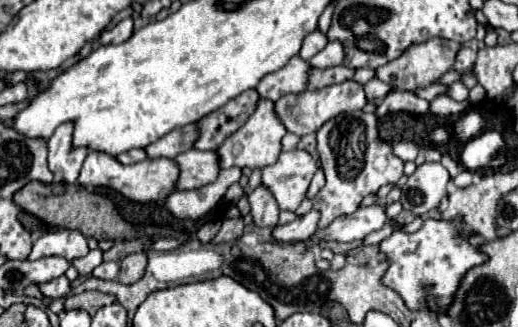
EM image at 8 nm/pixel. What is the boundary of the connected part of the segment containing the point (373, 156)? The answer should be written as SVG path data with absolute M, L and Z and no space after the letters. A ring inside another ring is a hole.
M343 112L339 116L327 120L327 124L323 124L323 128L317 130L317 152L321 158L321 168L325 170L325 178L327 178L327 184L313 198L313 208L321 214L319 228L327 228L327 224L331 224L331 220L335 220L343 214L355 212L361 206L363 198L375 193L375 190L379 190L382 186L396 184L403 176L403 162L399 158L395 158L391 152L391 146L377 136L377 116L375 114L365 114L365 112L347 112L345 114Z

